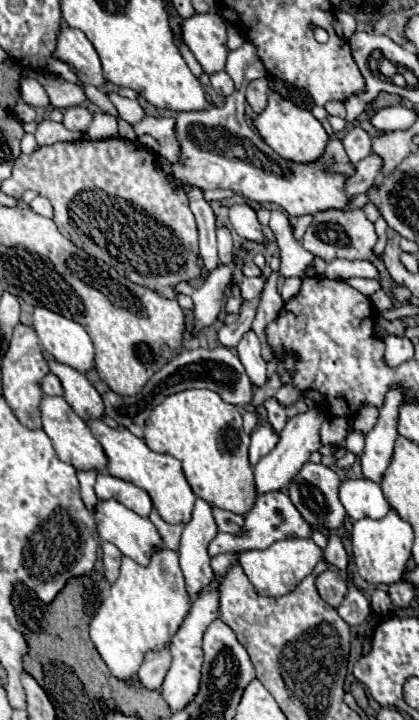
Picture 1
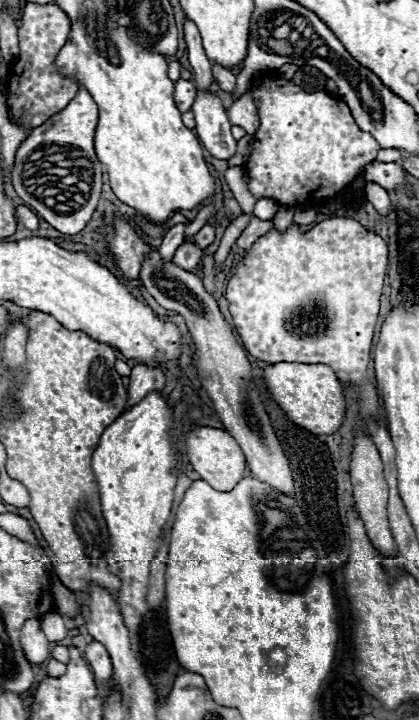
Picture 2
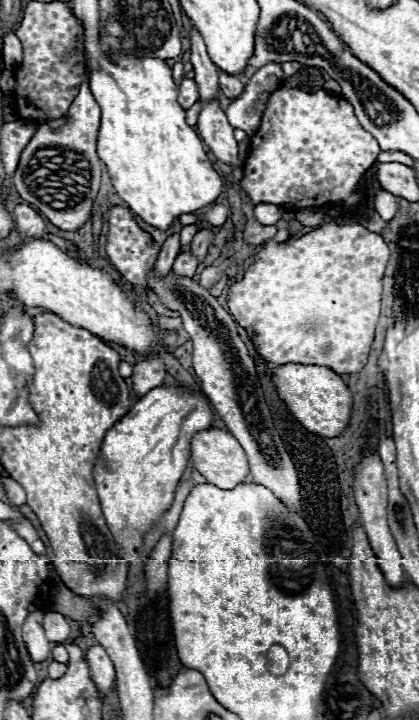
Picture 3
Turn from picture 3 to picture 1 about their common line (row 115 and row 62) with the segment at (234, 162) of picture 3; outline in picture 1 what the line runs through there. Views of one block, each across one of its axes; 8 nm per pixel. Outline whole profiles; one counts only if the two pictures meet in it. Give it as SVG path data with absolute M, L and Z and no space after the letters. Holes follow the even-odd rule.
M194 14L182 24L182 38L204 72L224 70L226 64L226 24L220 14Z

